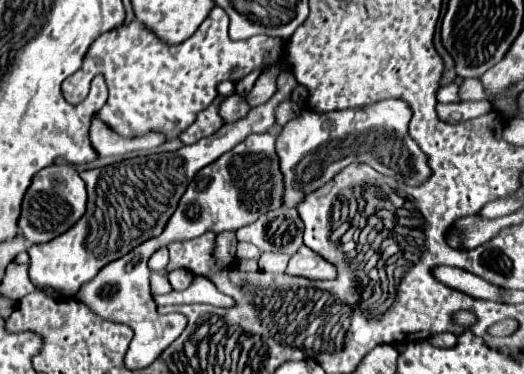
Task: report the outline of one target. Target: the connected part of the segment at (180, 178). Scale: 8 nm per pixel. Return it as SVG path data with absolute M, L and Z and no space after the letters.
M283 70L277 80L277 94L267 104L251 108L247 118L225 124L215 134L191 146L183 146L175 152L129 158L119 164L83 170L81 178L85 180L89 192L87 212L67 234L61 234L59 238L43 246L31 246L27 250L31 282L37 288L53 288L59 290L59 294L63 296L75 296L79 288L93 280L103 266L125 256L141 242L159 236L195 174L209 162L215 162L221 154L243 142L249 134L267 132L275 124L275 106L283 98L291 98L295 86L295 76Z

